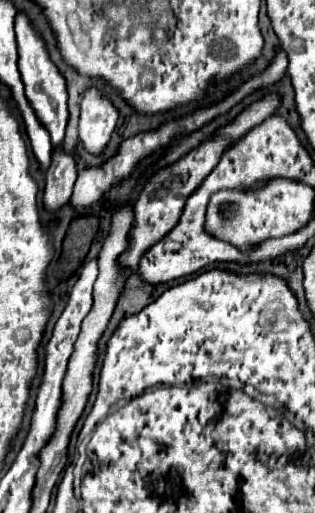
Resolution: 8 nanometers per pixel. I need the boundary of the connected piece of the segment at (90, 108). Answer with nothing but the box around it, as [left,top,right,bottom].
[80,88,118,154]

